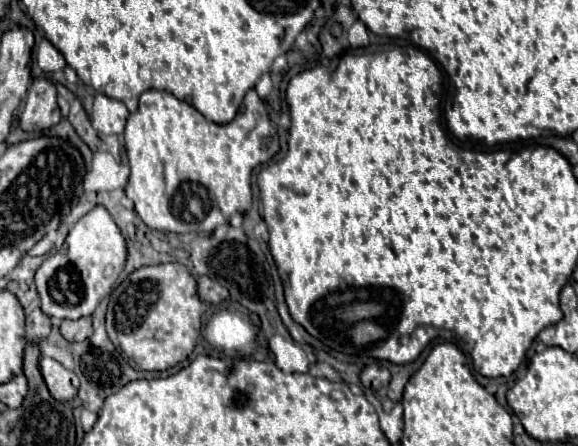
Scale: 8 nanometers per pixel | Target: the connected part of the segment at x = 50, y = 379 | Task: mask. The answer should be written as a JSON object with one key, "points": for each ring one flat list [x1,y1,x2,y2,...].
{"points":[[41,358,39,368,41,368,43,380,45,380,45,384,47,384,47,388,49,388,53,398,57,398,61,402,67,402,67,400,77,396,79,378,75,376,75,372,63,368,53,358]]}

